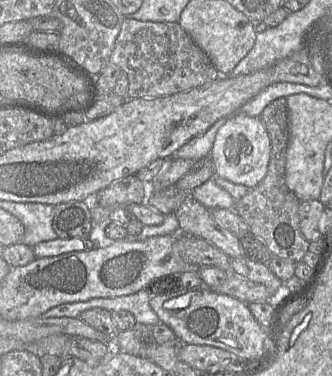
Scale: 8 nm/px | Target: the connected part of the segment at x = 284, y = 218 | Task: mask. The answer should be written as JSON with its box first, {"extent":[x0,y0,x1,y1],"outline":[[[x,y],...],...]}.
{"extent":[234,97,310,262],"outline":[[[281,97],[268,104],[260,115],[270,138],[270,159],[265,178],[239,201],[234,209],[246,221],[250,232],[266,244],[273,256],[288,259],[293,262],[302,261],[308,252],[310,242],[306,240],[299,227],[298,209],[300,200],[289,190],[285,181],[286,158],[289,145],[289,115],[286,97]]]}

